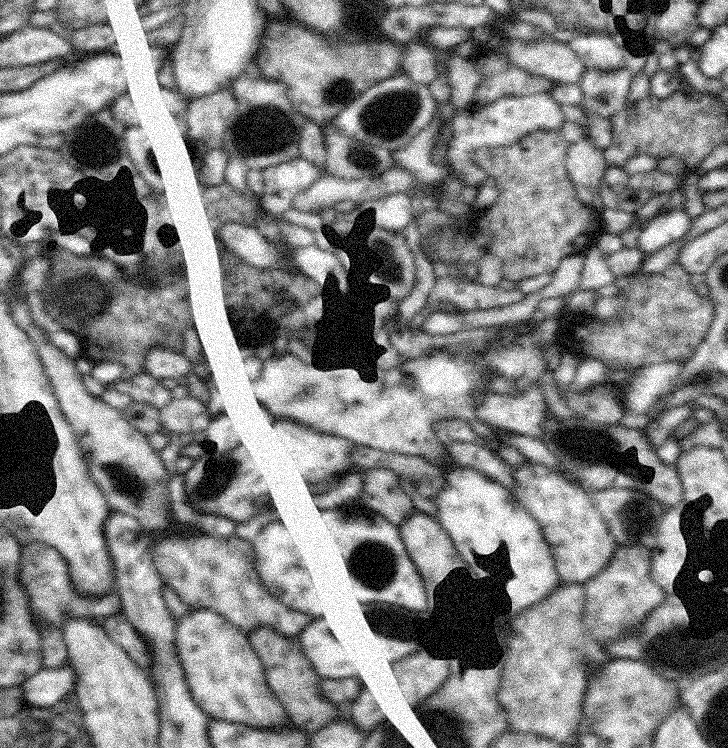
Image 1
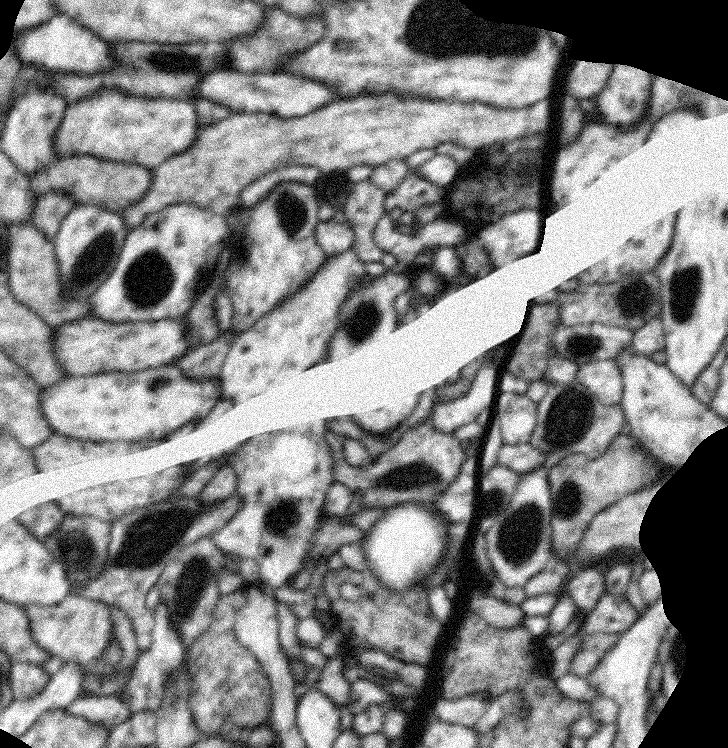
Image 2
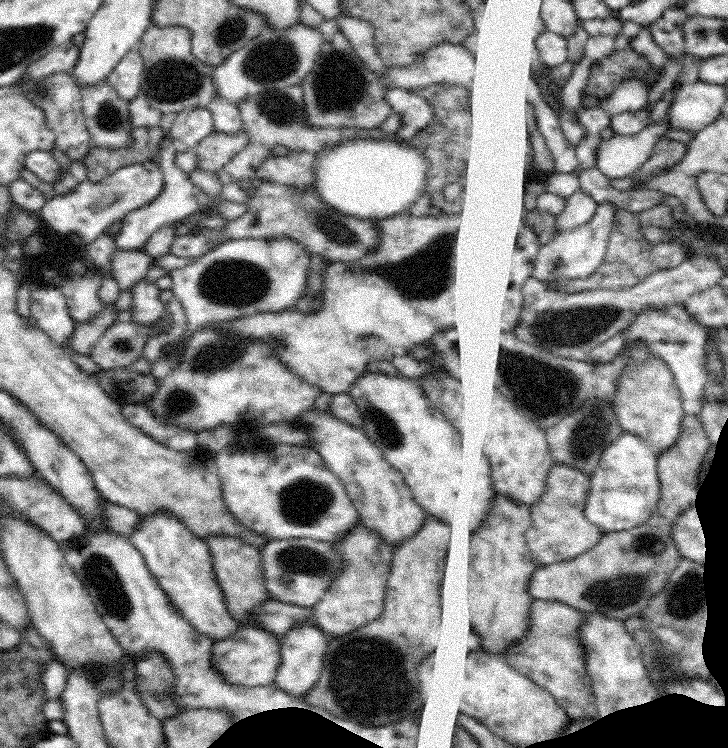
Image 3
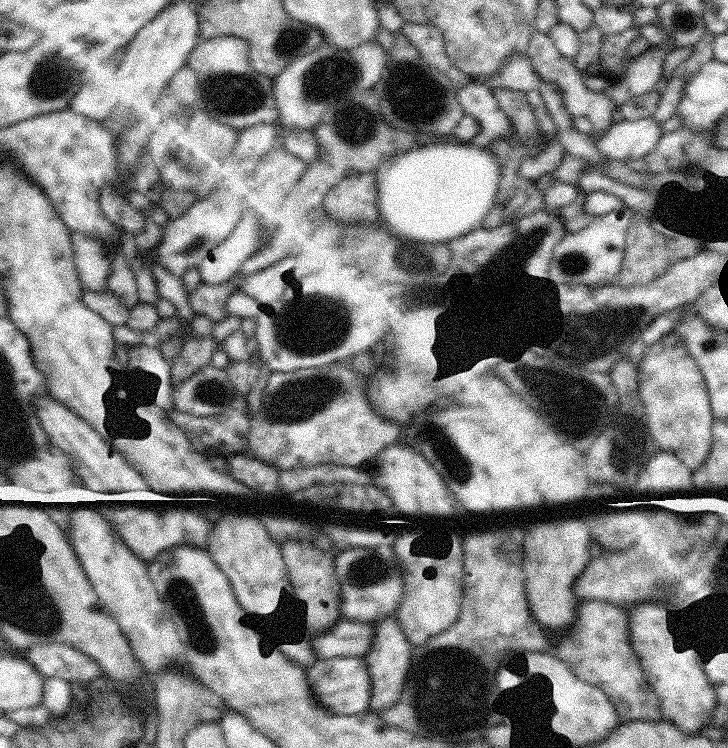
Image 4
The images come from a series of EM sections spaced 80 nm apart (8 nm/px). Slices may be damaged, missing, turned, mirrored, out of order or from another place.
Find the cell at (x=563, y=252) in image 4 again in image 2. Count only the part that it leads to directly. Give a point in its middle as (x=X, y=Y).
(x=255, y=628)

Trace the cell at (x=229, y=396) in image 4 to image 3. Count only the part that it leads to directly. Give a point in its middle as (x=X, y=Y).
(x=124, y=345)

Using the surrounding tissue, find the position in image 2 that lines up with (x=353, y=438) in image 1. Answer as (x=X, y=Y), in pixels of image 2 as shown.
(x=260, y=317)

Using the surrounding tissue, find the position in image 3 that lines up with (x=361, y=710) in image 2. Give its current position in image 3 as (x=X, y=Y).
(x=598, y=131)

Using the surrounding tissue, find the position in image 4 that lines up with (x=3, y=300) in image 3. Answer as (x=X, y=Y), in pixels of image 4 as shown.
(x=97, y=351)

